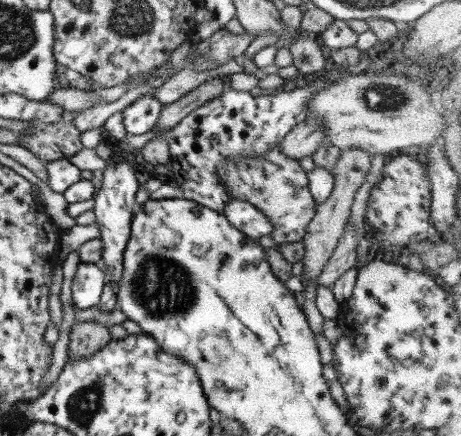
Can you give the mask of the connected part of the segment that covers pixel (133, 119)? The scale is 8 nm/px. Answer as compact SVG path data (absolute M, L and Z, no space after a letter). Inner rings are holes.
M153 96L138 97L133 103L122 109L126 133L132 136L143 135L151 131L164 106Z

